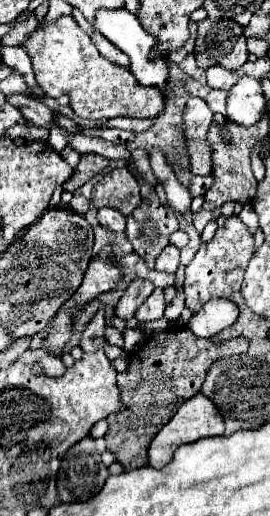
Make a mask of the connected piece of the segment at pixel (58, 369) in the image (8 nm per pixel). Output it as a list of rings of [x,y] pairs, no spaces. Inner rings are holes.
[[[44,349],[27,350],[16,361],[27,364],[39,362],[43,366],[45,373],[50,377],[60,377],[66,371],[66,367],[60,358],[48,354]]]

